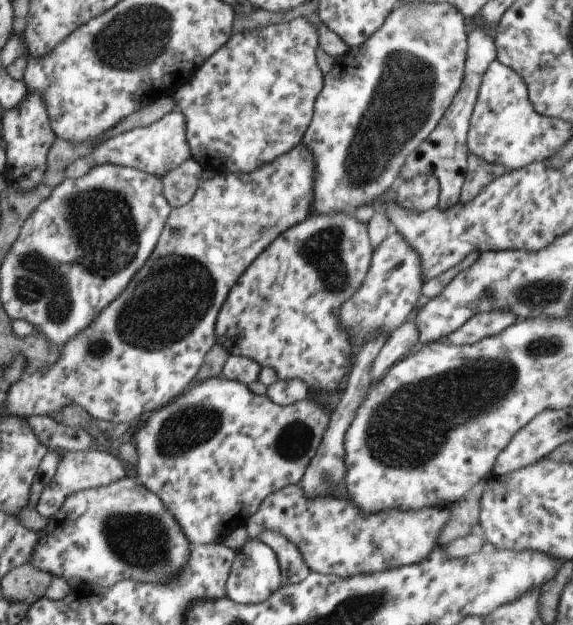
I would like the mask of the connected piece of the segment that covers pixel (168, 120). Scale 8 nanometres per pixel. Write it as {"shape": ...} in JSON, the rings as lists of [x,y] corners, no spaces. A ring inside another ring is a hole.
{"shape":[[[175,108],[151,126],[137,127],[96,144],[88,156],[74,160],[64,170],[64,174],[69,178],[81,178],[94,166],[114,164],[142,170],[161,178],[191,159],[186,130],[186,118],[178,108]]]}

